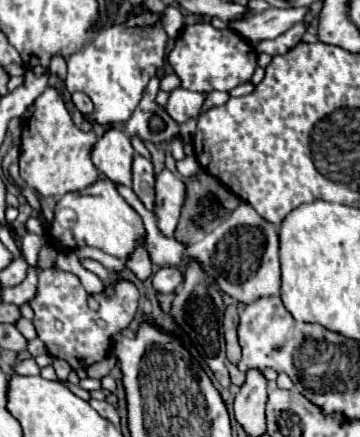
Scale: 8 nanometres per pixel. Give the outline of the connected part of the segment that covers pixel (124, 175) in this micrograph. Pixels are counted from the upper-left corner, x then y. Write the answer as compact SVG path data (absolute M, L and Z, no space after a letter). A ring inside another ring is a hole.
M111 127L103 137L99 137L97 145L93 147L91 161L113 183L131 187L131 163L135 155L137 153L131 145L129 135L123 129Z

